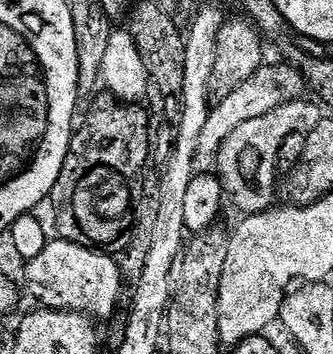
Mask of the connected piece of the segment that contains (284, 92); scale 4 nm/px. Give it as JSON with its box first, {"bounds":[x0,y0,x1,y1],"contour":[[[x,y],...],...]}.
{"bounds":[199,62,306,154],"contour":[[[287,62],[270,64],[256,71],[254,78],[246,78],[246,82],[242,82],[242,86],[238,86],[238,90],[230,94],[230,98],[219,101],[211,109],[199,142],[199,147],[204,152],[205,150],[209,154],[219,152],[222,142],[230,138],[230,134],[234,134],[234,130],[238,130],[242,122],[250,122],[250,118],[262,118],[262,114],[270,114],[270,110],[288,104],[292,100],[301,99],[305,95],[306,81],[299,70]]]}

